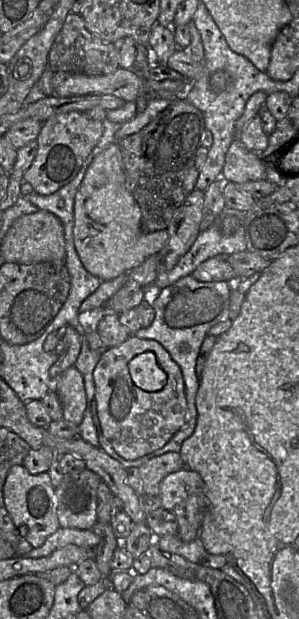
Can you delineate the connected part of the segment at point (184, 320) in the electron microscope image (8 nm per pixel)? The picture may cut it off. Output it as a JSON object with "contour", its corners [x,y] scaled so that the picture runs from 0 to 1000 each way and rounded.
{"contour":[[[639,443],[615,446],[585,457],[535,468],[512,486],[518,512],[508,523],[492,530],[465,532],[448,541],[472,548],[518,549],[532,553],[569,572],[575,580],[605,596],[619,638],[625,648],[622,682],[612,690],[535,725],[512,729],[455,743],[418,743],[395,735],[371,717],[341,700],[328,675],[324,649],[314,643],[304,654],[304,669],[334,722],[378,742],[391,743],[418,758],[465,756],[515,738],[528,738],[559,730],[602,730],[615,711],[632,708],[652,695],[659,682],[656,635],[662,630],[662,612],[652,603],[659,575],[679,549],[702,530],[739,519],[763,515],[769,499],[769,477],[783,456],[716,454],[669,456]]]}

